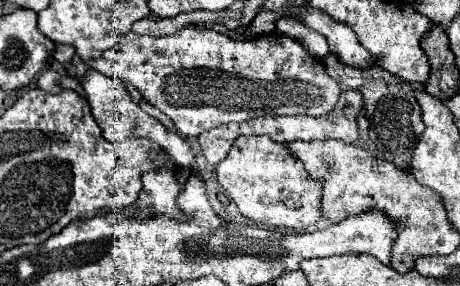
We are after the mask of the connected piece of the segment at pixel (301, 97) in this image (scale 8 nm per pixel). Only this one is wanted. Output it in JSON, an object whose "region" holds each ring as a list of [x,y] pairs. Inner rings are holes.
{"region":[[[186,25],[174,35],[164,37],[148,37],[138,33],[124,35],[110,51],[106,51],[100,59],[90,63],[92,69],[116,79],[128,81],[134,85],[146,101],[166,113],[178,133],[188,137],[198,137],[202,131],[212,127],[232,123],[232,121],[250,121],[264,115],[312,115],[320,117],[332,111],[336,99],[340,95],[338,83],[326,75],[324,63],[312,57],[298,41],[280,35],[256,35],[252,39],[232,39],[224,33],[218,33],[200,25]]]}

